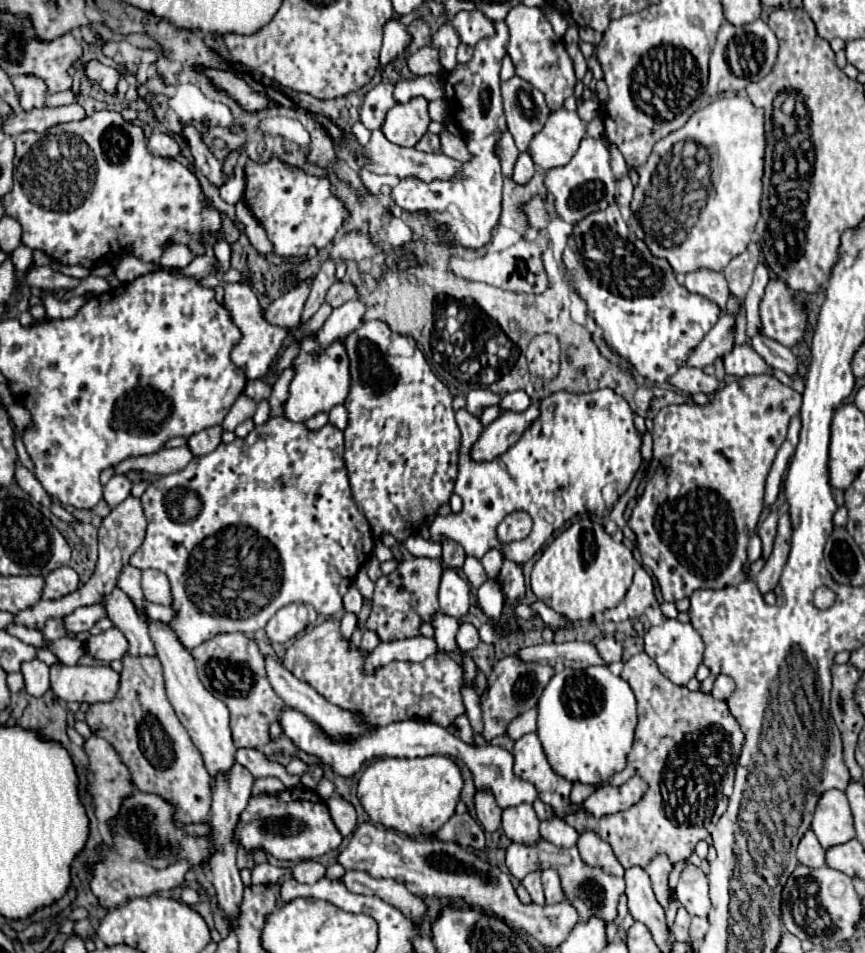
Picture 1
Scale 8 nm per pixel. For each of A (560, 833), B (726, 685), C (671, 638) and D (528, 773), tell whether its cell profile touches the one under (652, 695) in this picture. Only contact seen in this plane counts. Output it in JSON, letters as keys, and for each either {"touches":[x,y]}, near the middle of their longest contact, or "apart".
{"A":{"touches":[569,825]},"B":{"touches":[716,699]},"C":{"touches":[660,670]},"D":{"touches":[569,795]}}

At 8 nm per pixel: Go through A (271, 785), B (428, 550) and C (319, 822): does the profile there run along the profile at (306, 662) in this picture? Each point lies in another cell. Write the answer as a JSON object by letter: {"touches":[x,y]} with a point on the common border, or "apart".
{"A":"apart","B":"apart","C":"apart"}

